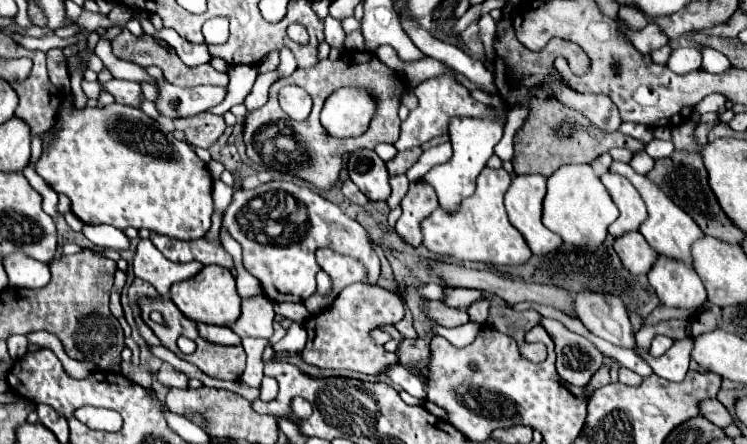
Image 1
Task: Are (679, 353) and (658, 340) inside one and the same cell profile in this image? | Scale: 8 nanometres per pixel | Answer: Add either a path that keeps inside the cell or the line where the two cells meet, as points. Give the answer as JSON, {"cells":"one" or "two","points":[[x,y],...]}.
{"cells":"two","points":[[649,349],[650,354],[653,357],[660,357],[661,355],[664,355],[676,343],[676,340]]}

